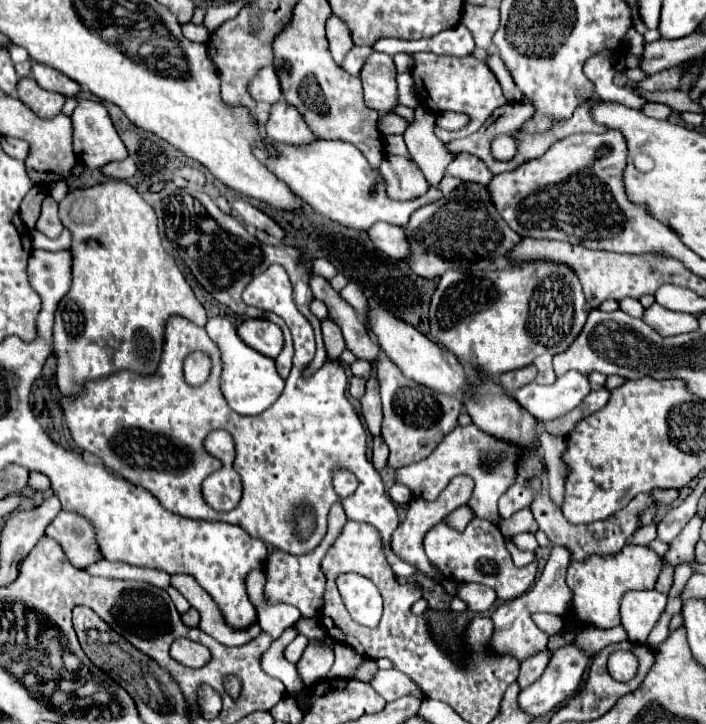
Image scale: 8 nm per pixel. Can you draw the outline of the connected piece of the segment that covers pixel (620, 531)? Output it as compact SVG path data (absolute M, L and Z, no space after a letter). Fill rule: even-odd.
M538 495L532 503L532 513L534 519L538 523L538 527L548 535L552 545L566 545L572 551L572 559L574 561L586 561L588 555L616 555L616 551L620 553L620 549L628 543L628 539L638 531L640 527L640 513L644 511L644 507L654 505L652 497L648 495L638 495L634 497L626 509L614 513L612 517L598 521L598 523L590 523L590 525L568 525L568 521L564 519L560 507L556 507L548 495Z

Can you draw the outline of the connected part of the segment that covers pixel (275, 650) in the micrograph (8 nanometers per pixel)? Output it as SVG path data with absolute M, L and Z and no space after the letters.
M286 629L278 639L272 641L272 645L264 651L262 655L262 669L266 675L280 679L286 685L286 691L290 695L294 695L296 691L300 691L304 685L296 673L296 665L292 665L286 657L284 657L284 649L286 645L296 637L298 633L294 629Z

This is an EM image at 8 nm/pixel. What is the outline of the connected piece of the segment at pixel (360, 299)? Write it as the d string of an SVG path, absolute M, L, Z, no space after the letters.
M348 283L342 291L340 291L340 295L356 309L356 313L360 315L360 319L364 319L364 313L368 313L368 301L366 301L366 297L364 297L364 293L360 291L360 287L356 285L356 283Z

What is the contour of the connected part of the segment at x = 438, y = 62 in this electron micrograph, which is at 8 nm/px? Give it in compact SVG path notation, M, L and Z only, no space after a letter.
M412 53L412 59L414 59L414 67L410 73L414 77L416 97L420 105L428 107L432 113L460 111L460 113L470 115L470 125L460 131L436 129L436 137L444 143L476 133L476 129L480 129L480 125L488 119L488 115L496 107L506 103L502 95L502 87L498 79L494 77L494 73L490 71L490 67L472 55L470 57L452 57L452 55L440 57L434 53Z

